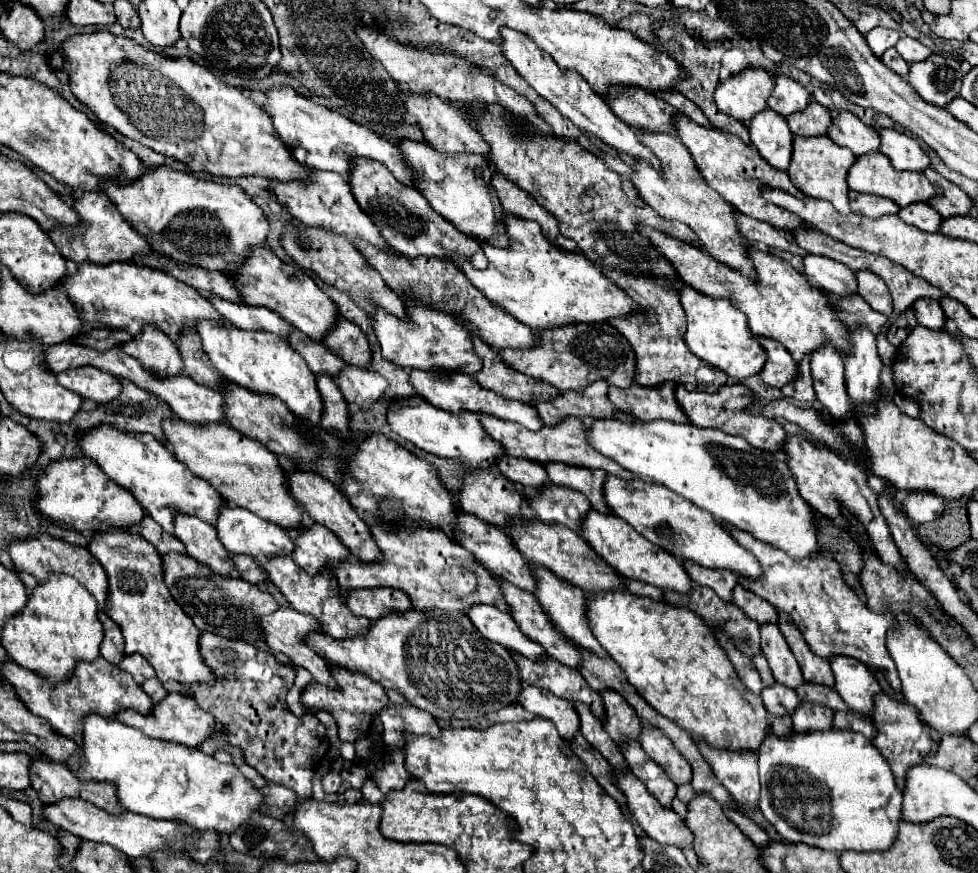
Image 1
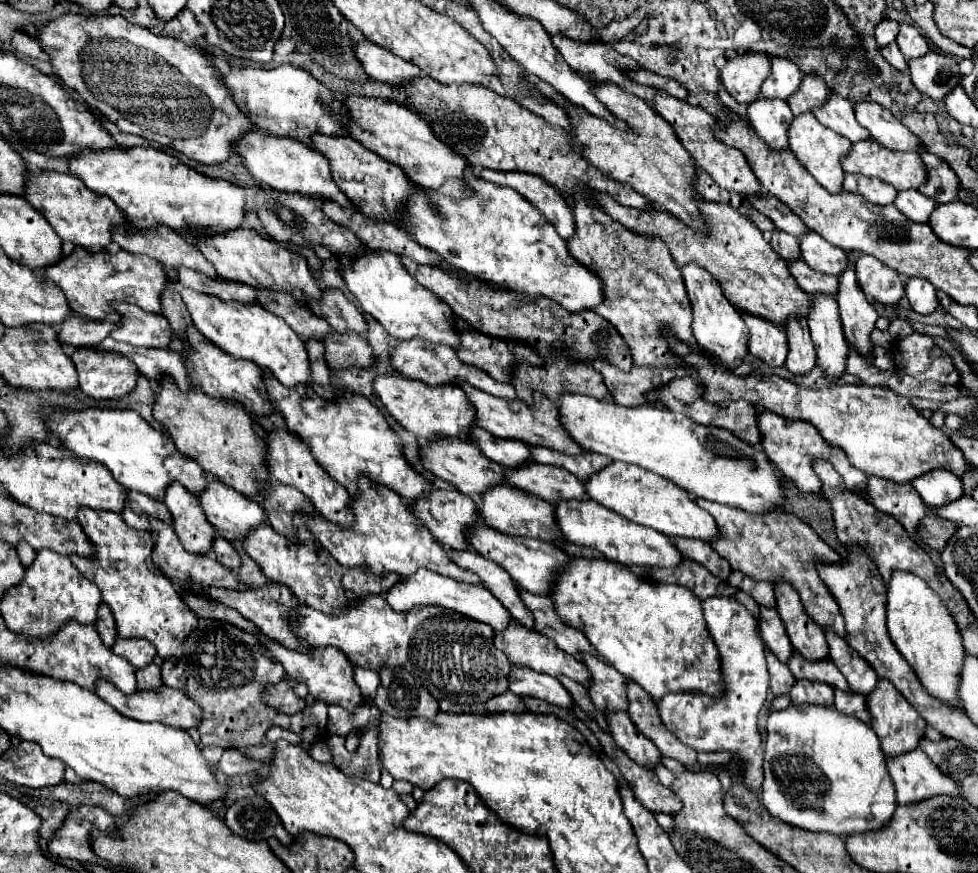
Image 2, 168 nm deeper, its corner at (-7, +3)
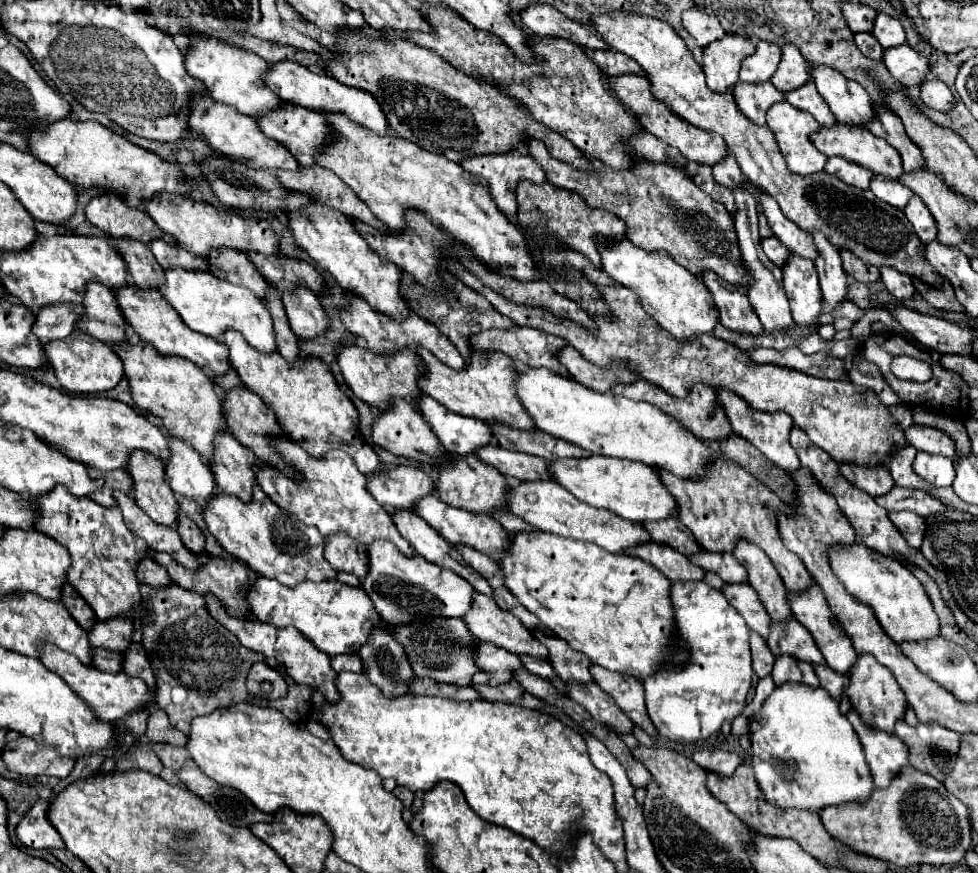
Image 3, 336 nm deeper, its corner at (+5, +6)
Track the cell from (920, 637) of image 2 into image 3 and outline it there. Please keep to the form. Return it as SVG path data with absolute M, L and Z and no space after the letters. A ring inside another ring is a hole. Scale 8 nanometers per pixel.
M833 544L829 546L829 564L847 592L871 606L879 624L895 642L929 640L939 636L939 618L925 594L925 588L901 562L877 554L865 544Z

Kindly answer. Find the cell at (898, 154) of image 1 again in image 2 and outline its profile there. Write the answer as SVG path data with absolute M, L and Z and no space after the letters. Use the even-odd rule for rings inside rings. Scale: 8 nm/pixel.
M855 103L855 117L877 143L891 151L917 153L925 149L925 145L921 145L921 141L917 141L917 137L913 137L913 133L909 133L909 129L889 113L889 109L877 103Z

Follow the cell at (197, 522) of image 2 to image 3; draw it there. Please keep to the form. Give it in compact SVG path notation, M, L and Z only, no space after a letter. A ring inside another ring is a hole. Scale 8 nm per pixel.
M133 452L127 472L133 480L133 498L137 506L159 524L175 524L179 506L173 490L165 482L163 462L151 454Z

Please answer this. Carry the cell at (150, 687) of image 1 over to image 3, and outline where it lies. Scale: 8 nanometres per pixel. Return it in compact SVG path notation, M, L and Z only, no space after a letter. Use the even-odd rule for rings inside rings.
M93 648L93 666L103 670L103 672L121 672L123 666L121 666L123 658L121 654L117 652L111 652L111 650L97 650Z

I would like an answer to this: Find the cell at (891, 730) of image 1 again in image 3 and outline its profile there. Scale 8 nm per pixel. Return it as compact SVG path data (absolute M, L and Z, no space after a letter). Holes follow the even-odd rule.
M871 654L857 656L857 662L853 664L851 674L849 674L849 686L845 688L845 694L849 696L851 706L855 706L857 712L861 714L861 718L875 730L883 730L883 732L893 734L895 722L899 718L903 718L903 714L905 714L907 700L905 700L901 686L897 684L897 680L889 672L889 668L879 664Z

